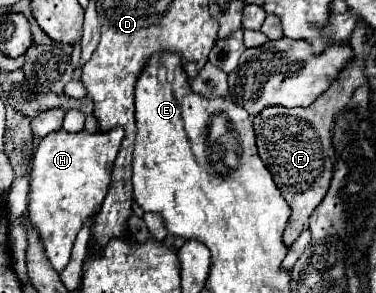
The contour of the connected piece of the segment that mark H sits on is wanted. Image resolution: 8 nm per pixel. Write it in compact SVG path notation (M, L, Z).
M122 128L110 132L52 132L38 142L30 162L30 190L26 216L40 234L44 254L56 272L62 272L70 260L72 244L84 222L98 210L110 188L112 164L124 138Z

